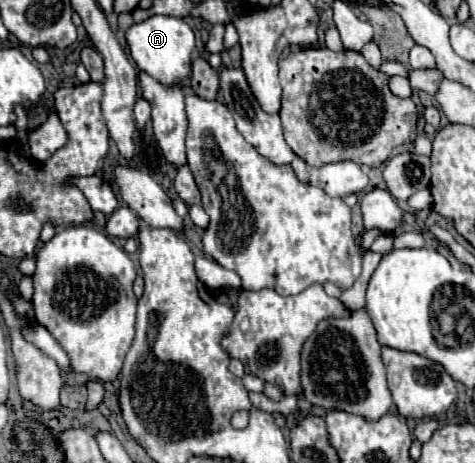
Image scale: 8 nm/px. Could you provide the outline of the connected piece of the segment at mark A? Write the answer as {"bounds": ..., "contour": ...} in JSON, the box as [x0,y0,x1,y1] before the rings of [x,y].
{"bounds":[126,16,194,84],"contour":[[[150,16],[144,22],[132,24],[126,30],[126,42],[130,48],[130,56],[134,52],[134,62],[148,76],[156,78],[162,84],[184,82],[190,76],[190,62],[194,52],[194,32],[192,28],[176,16]]]}

